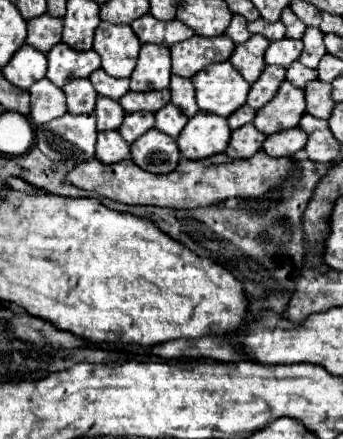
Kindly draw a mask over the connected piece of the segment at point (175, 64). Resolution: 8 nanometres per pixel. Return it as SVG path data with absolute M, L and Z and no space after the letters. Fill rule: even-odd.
M194 36L190 42L178 42L178 46L172 46L172 74L182 78L192 78L196 72L204 70L206 66L214 62L226 62L236 44L226 36L218 38L202 38Z

